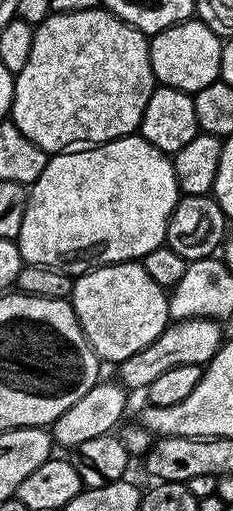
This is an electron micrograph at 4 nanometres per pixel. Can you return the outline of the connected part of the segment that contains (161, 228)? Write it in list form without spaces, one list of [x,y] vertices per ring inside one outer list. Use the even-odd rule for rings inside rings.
[[[139,134],[83,149],[52,155],[45,170],[30,185],[25,222],[21,222],[17,237],[27,264],[44,264],[68,274],[82,274],[104,264],[139,262],[149,250],[164,247],[169,218],[181,195],[172,157]]]

